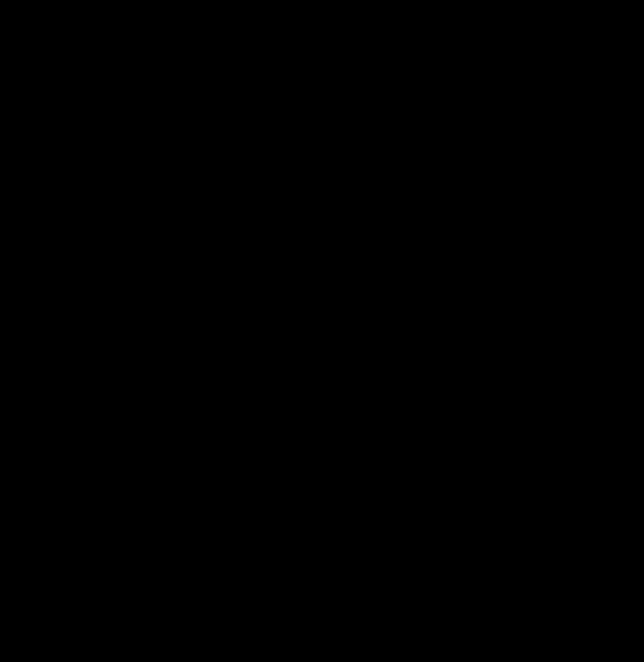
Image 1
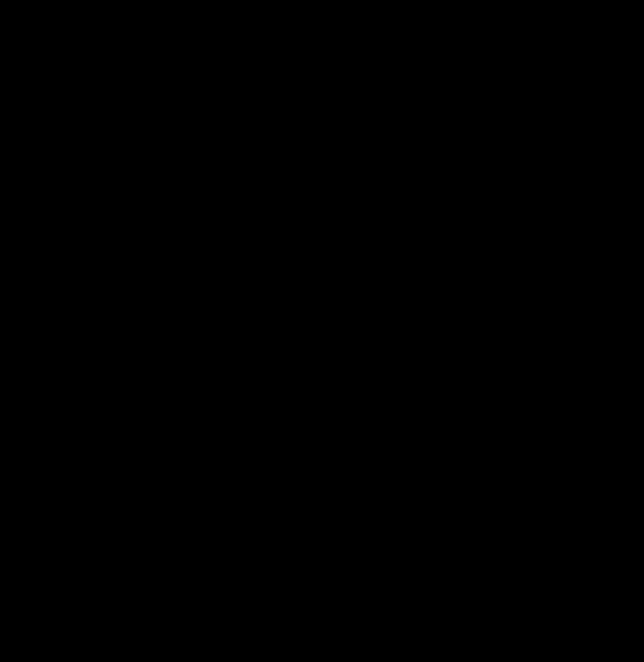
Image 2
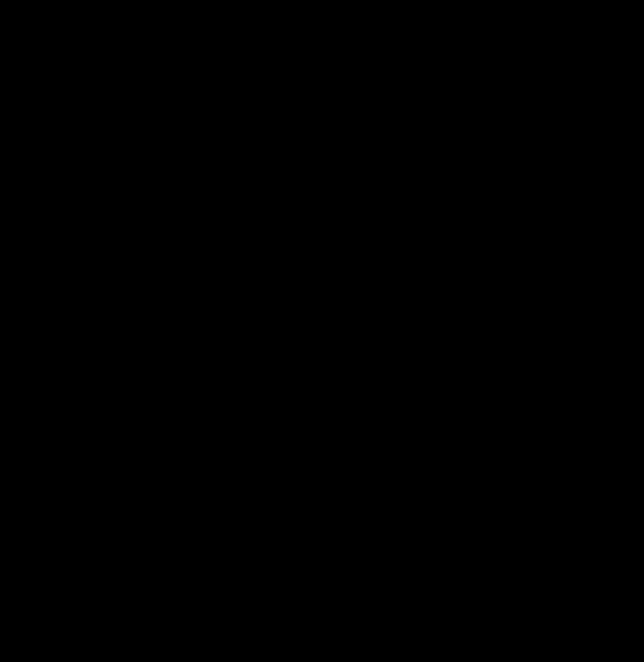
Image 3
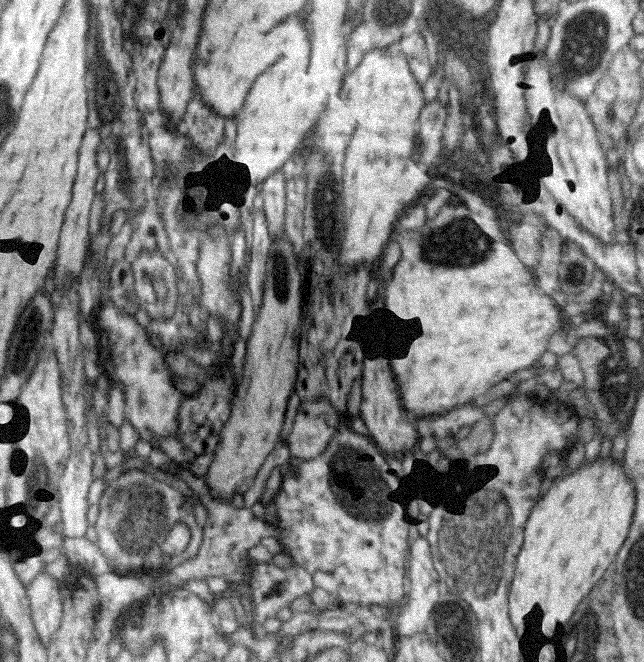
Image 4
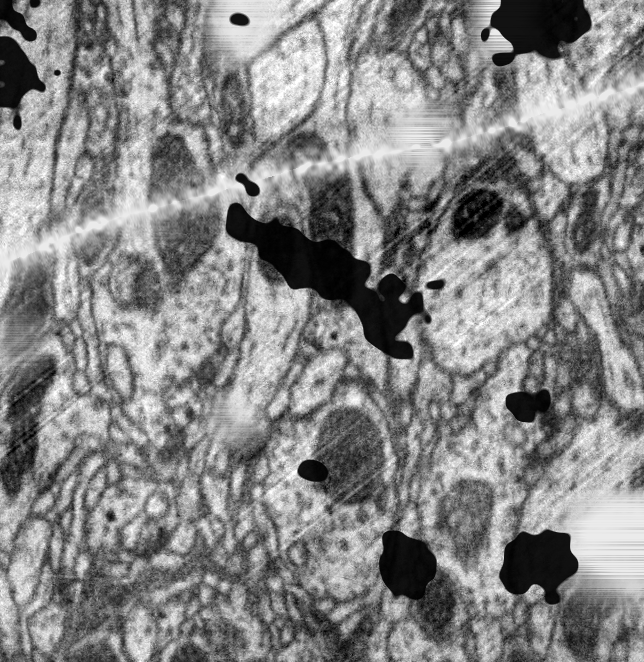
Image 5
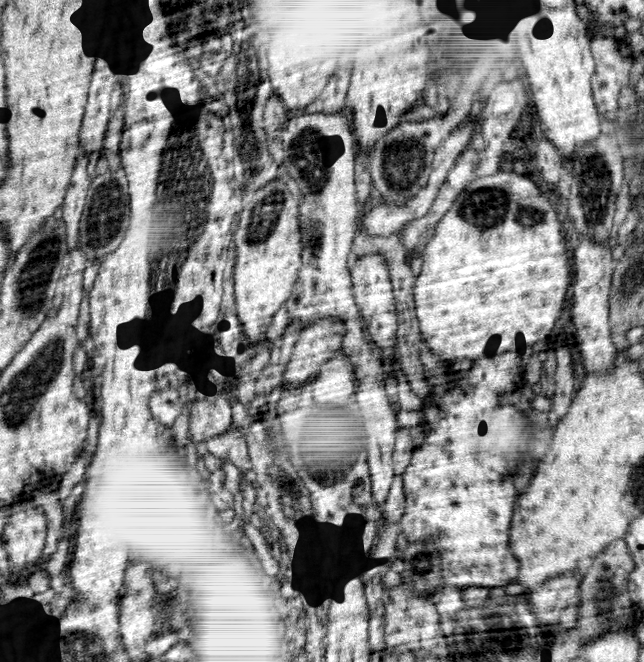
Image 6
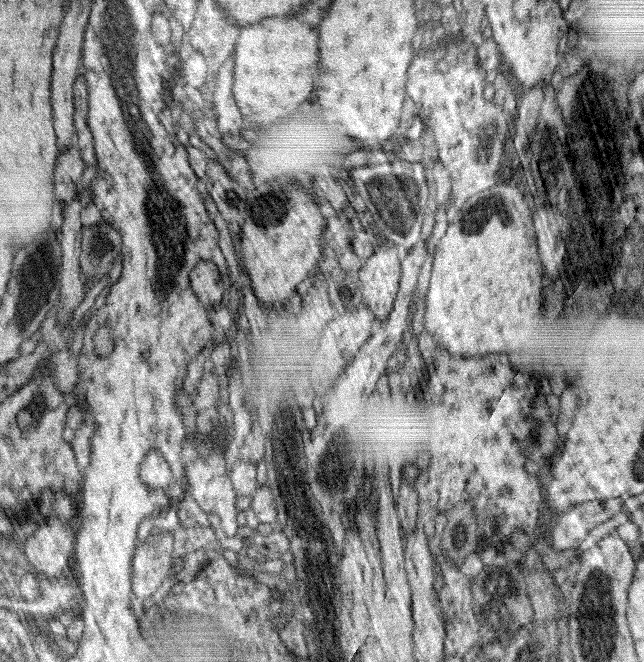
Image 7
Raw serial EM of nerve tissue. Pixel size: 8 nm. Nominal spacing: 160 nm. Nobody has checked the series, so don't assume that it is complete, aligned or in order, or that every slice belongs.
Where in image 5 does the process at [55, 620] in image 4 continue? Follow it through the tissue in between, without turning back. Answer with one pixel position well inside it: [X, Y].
[32, 544]

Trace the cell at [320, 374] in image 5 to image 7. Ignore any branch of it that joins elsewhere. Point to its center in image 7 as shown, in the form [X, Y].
[340, 340]

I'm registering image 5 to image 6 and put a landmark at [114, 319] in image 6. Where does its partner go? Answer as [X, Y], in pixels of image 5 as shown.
[122, 319]

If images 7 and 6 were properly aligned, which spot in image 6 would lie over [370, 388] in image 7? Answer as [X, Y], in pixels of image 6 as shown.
[368, 373]

